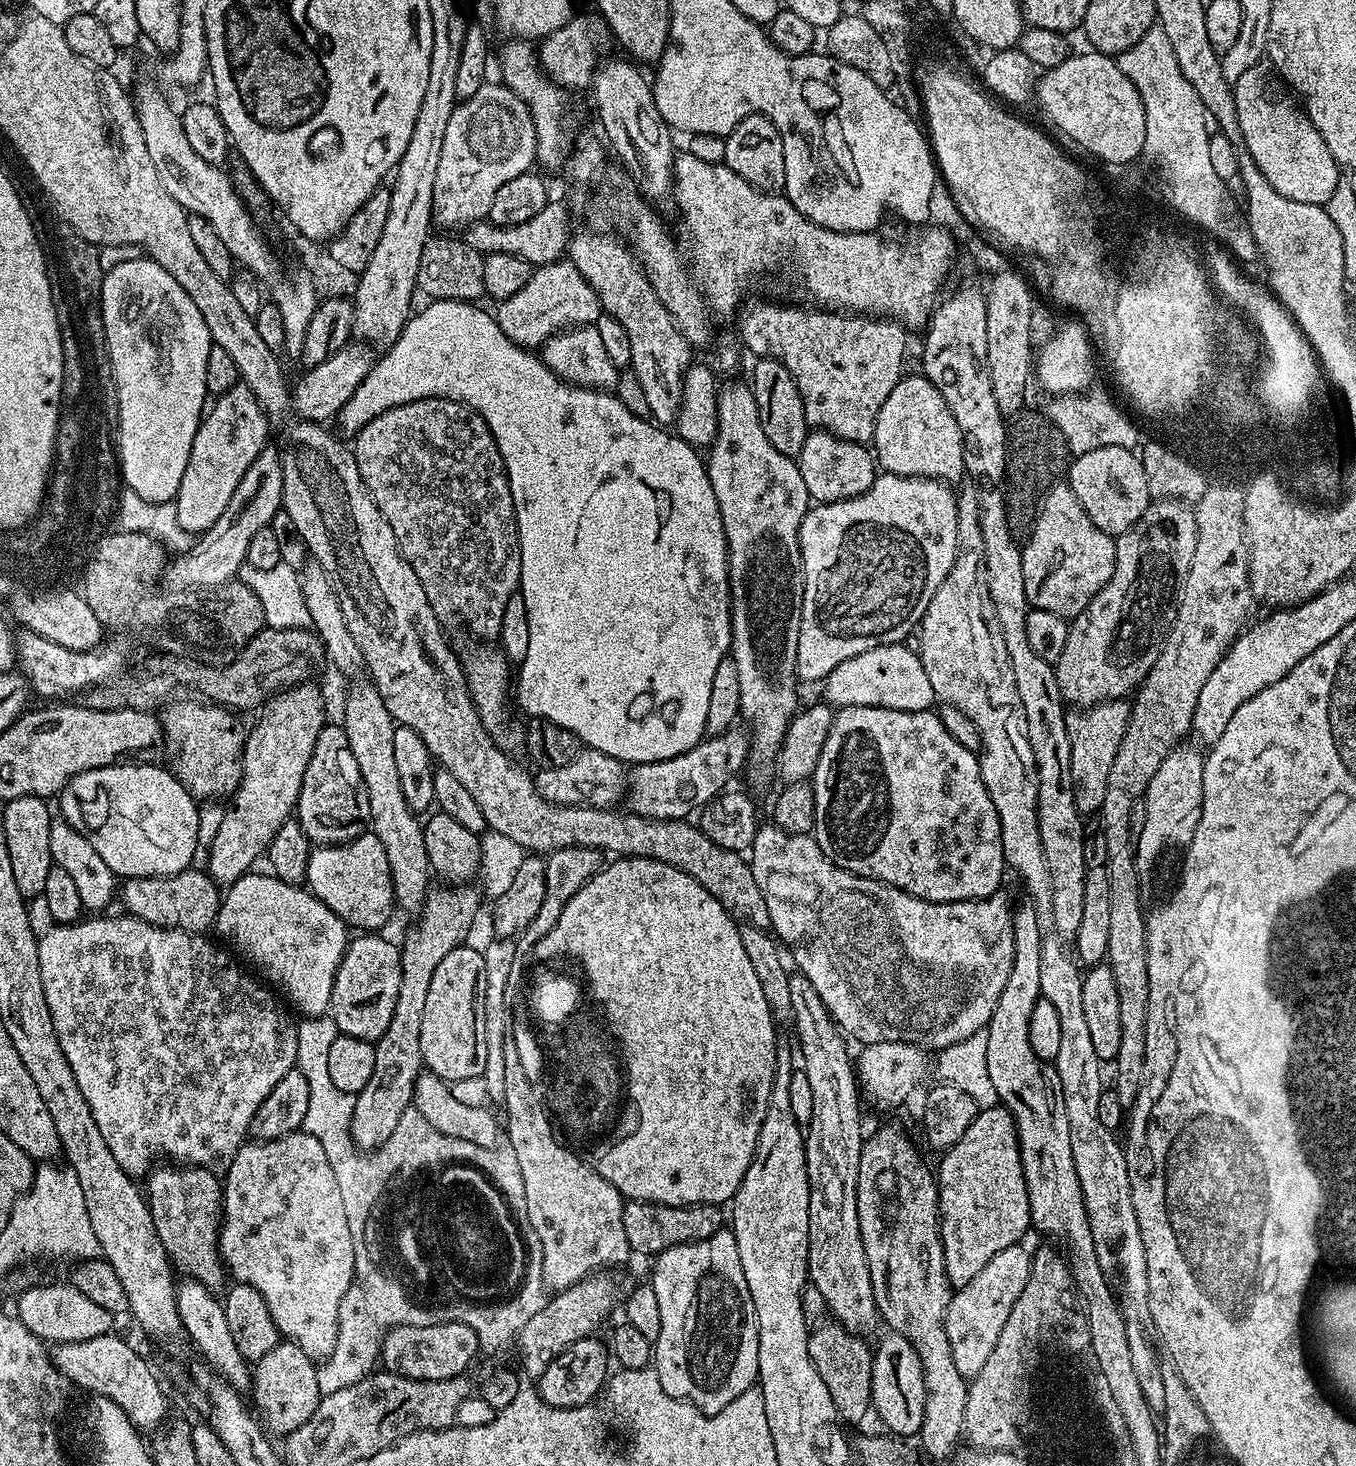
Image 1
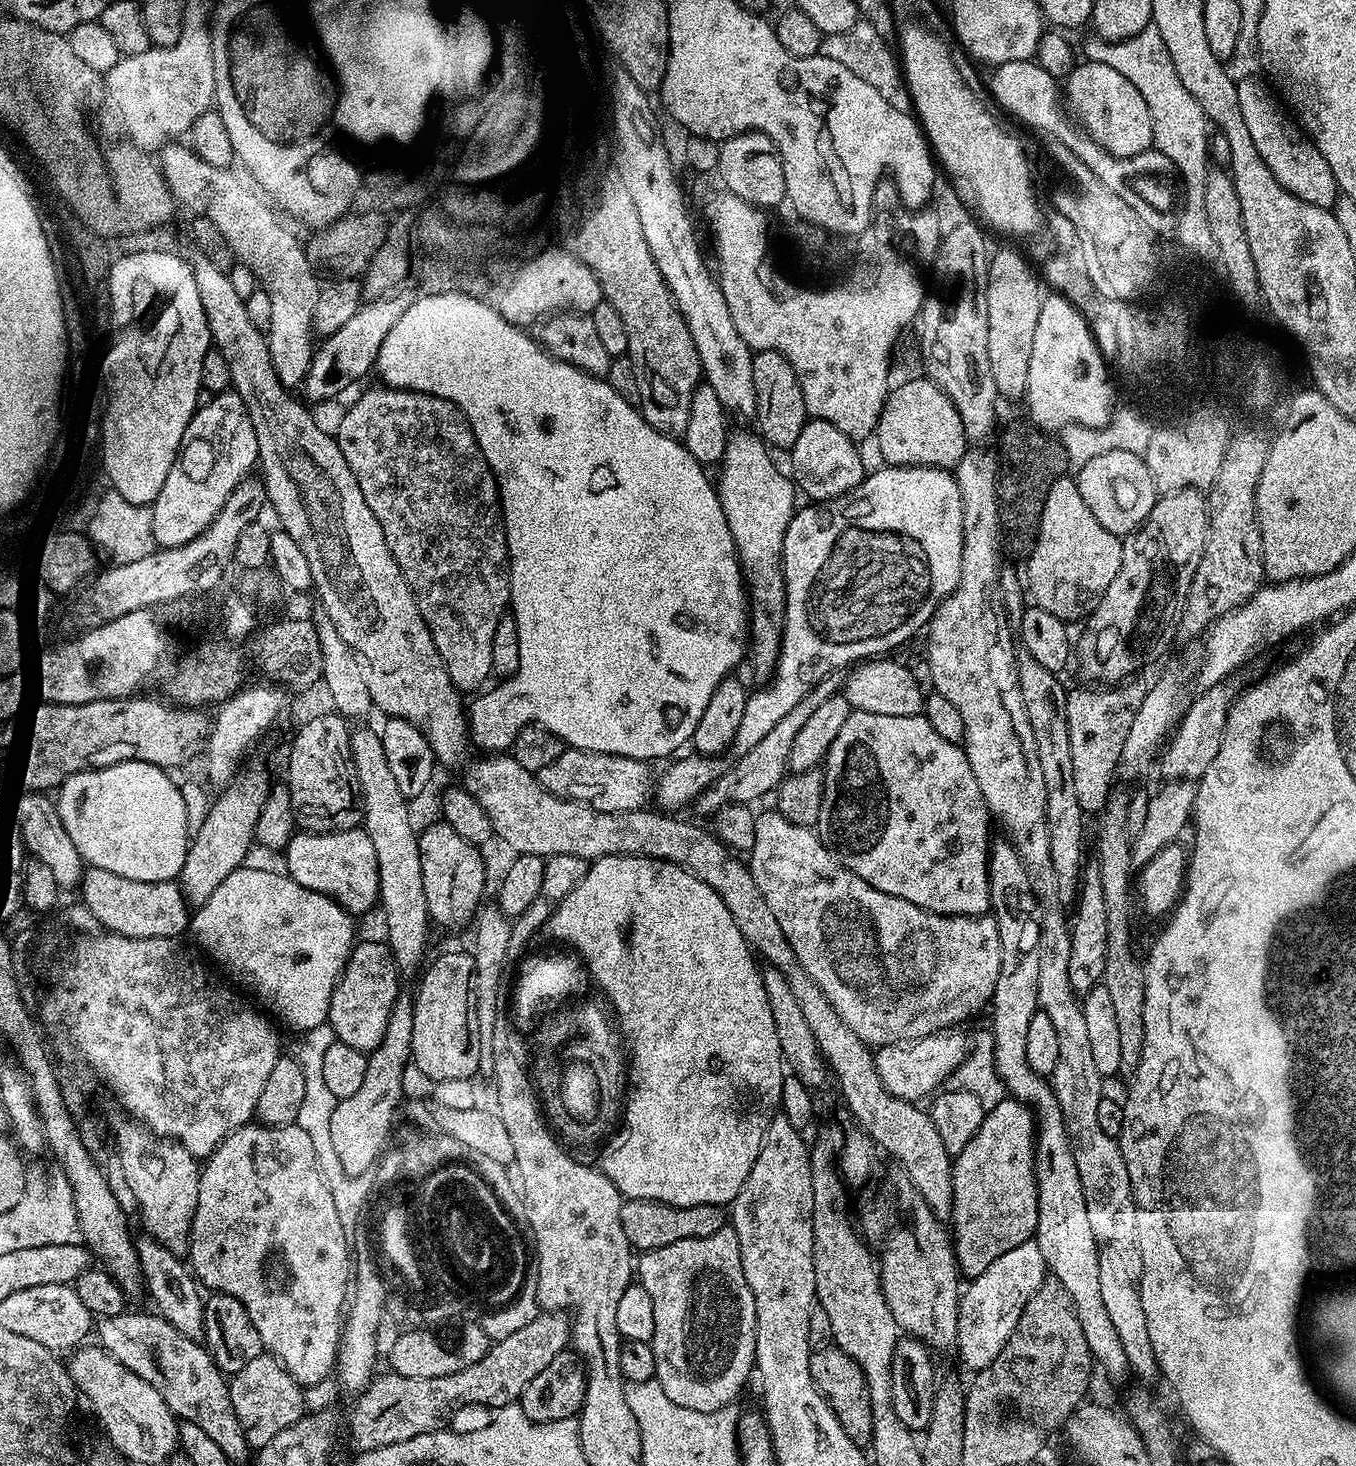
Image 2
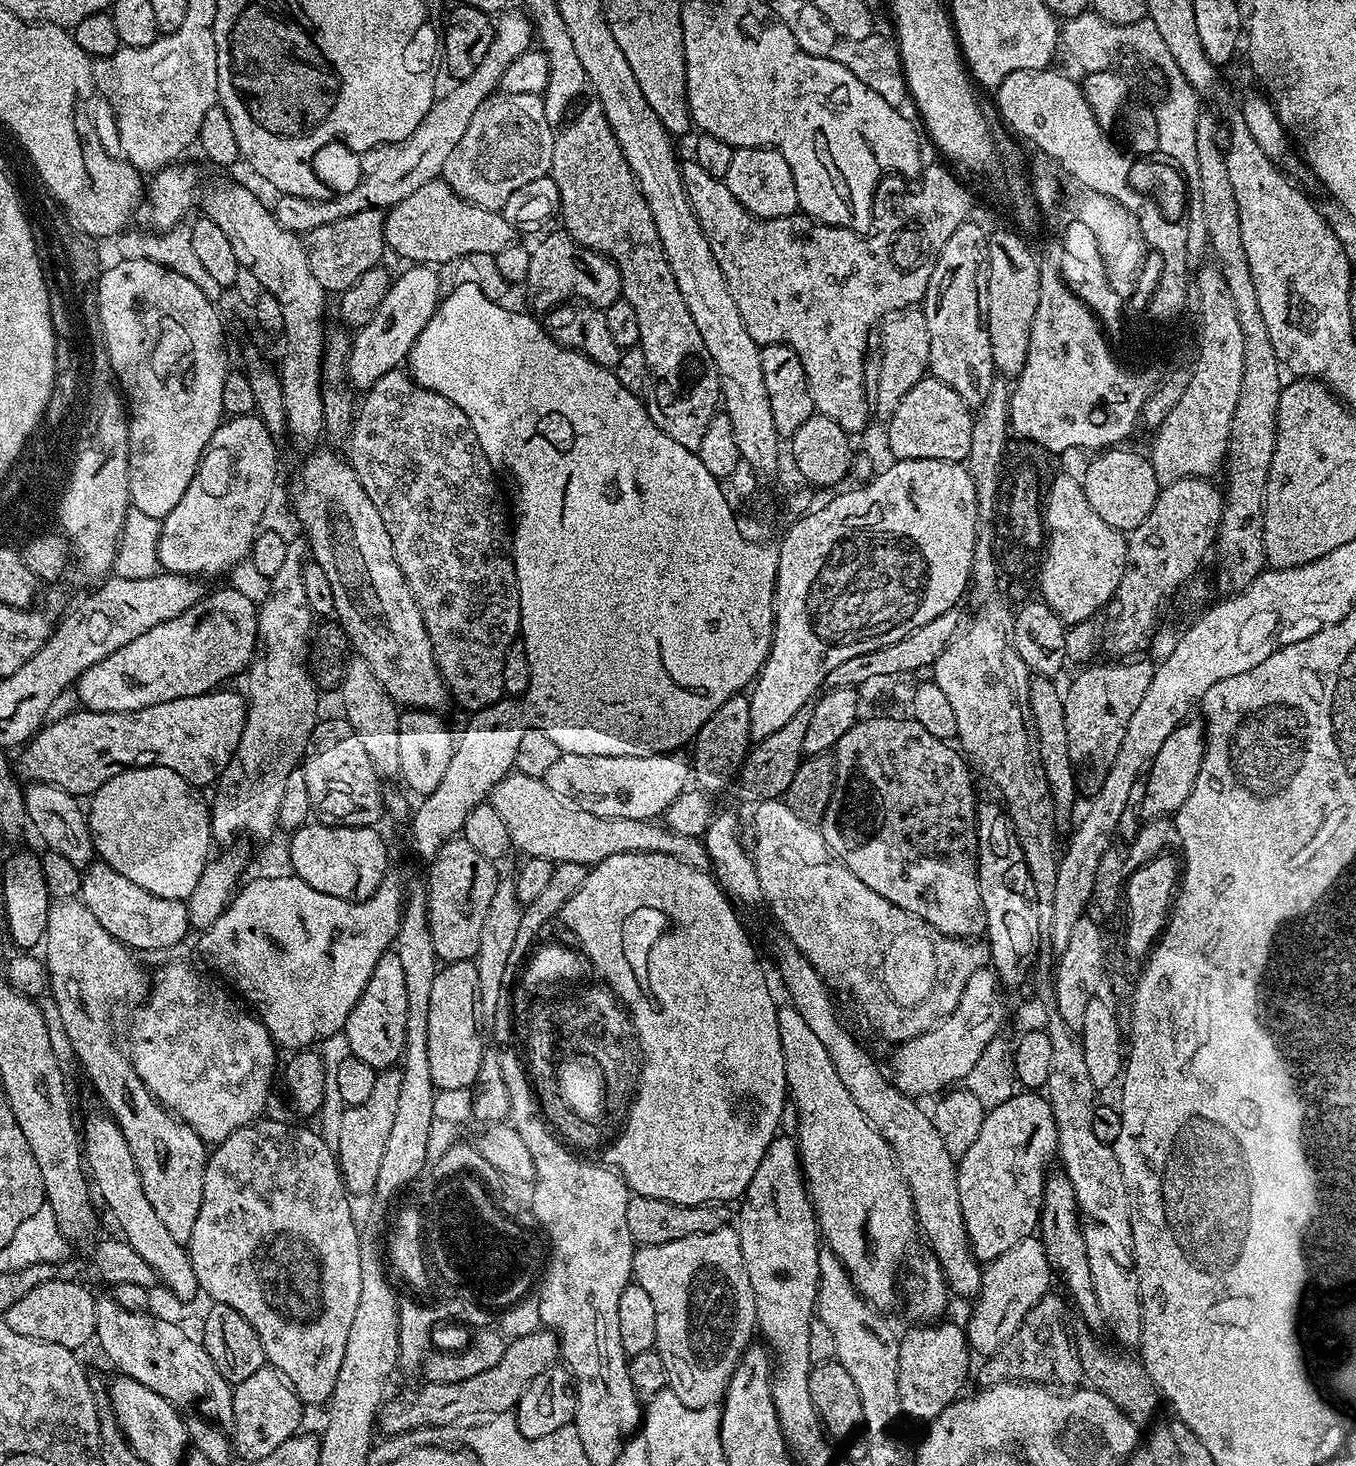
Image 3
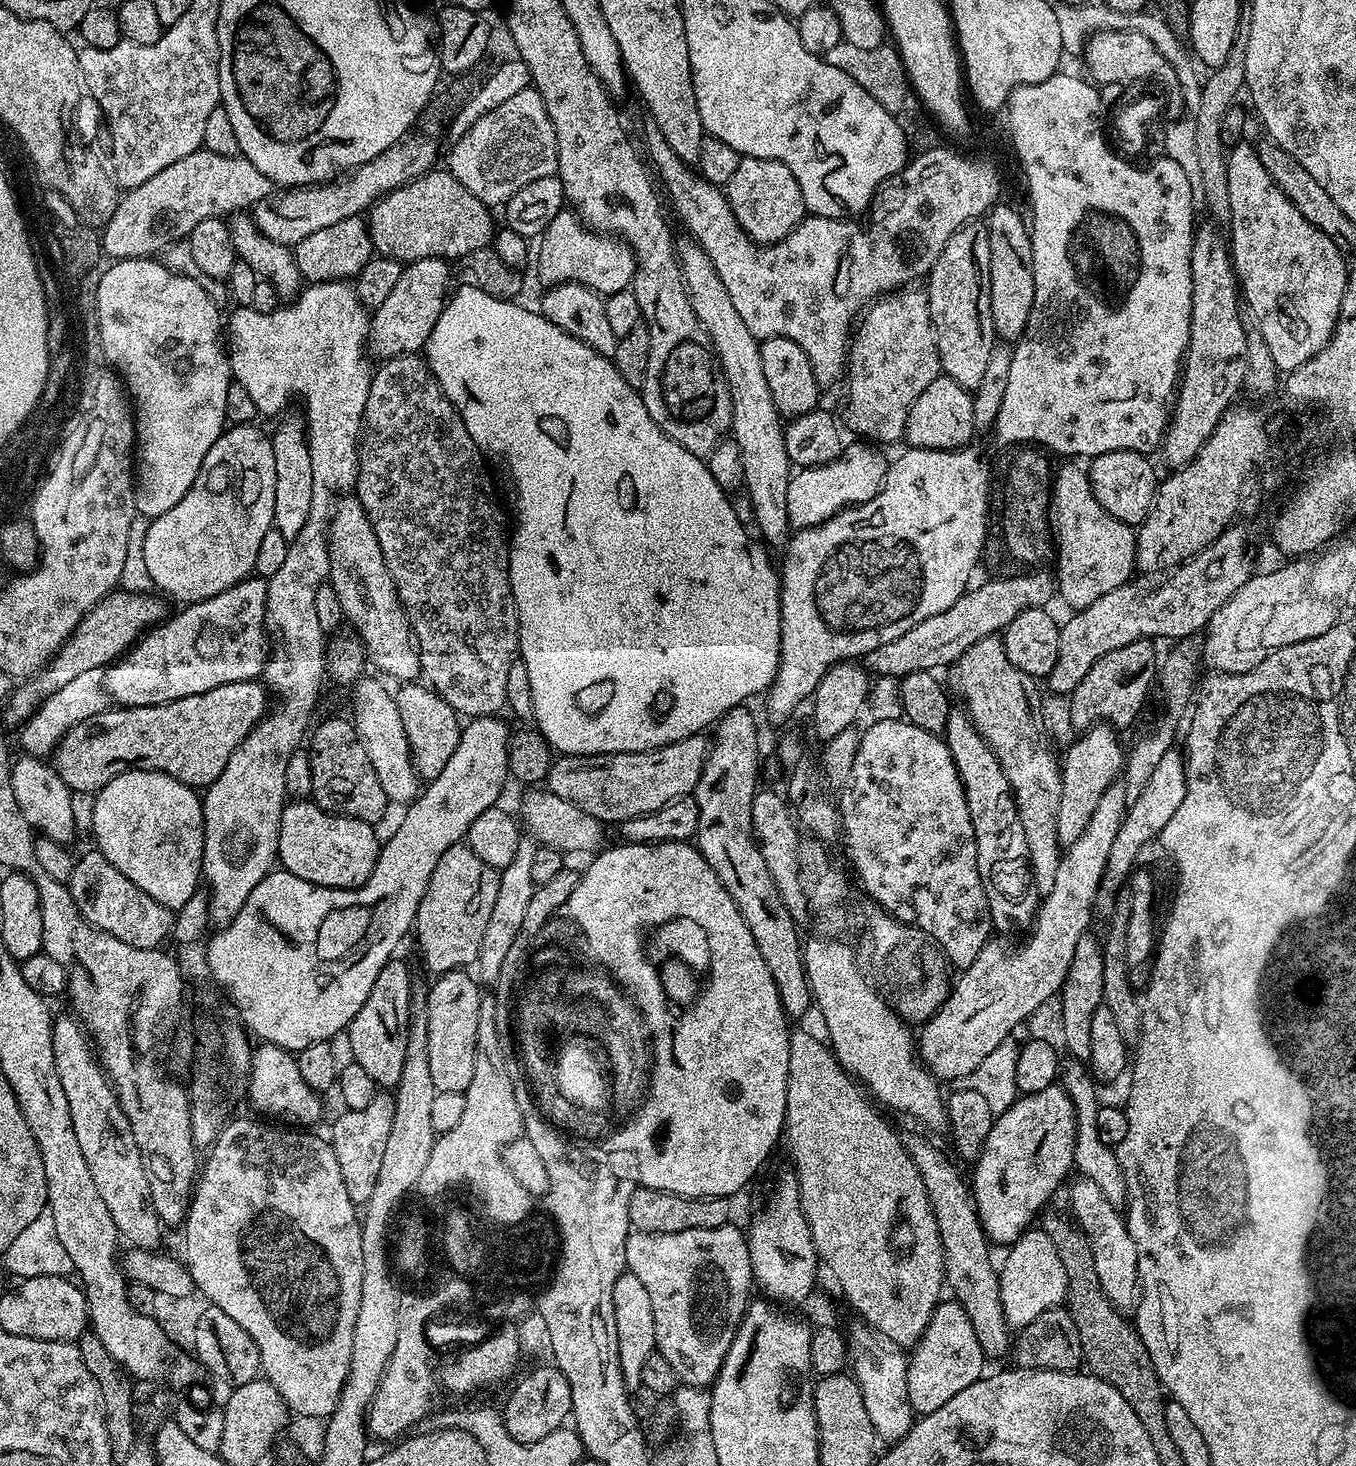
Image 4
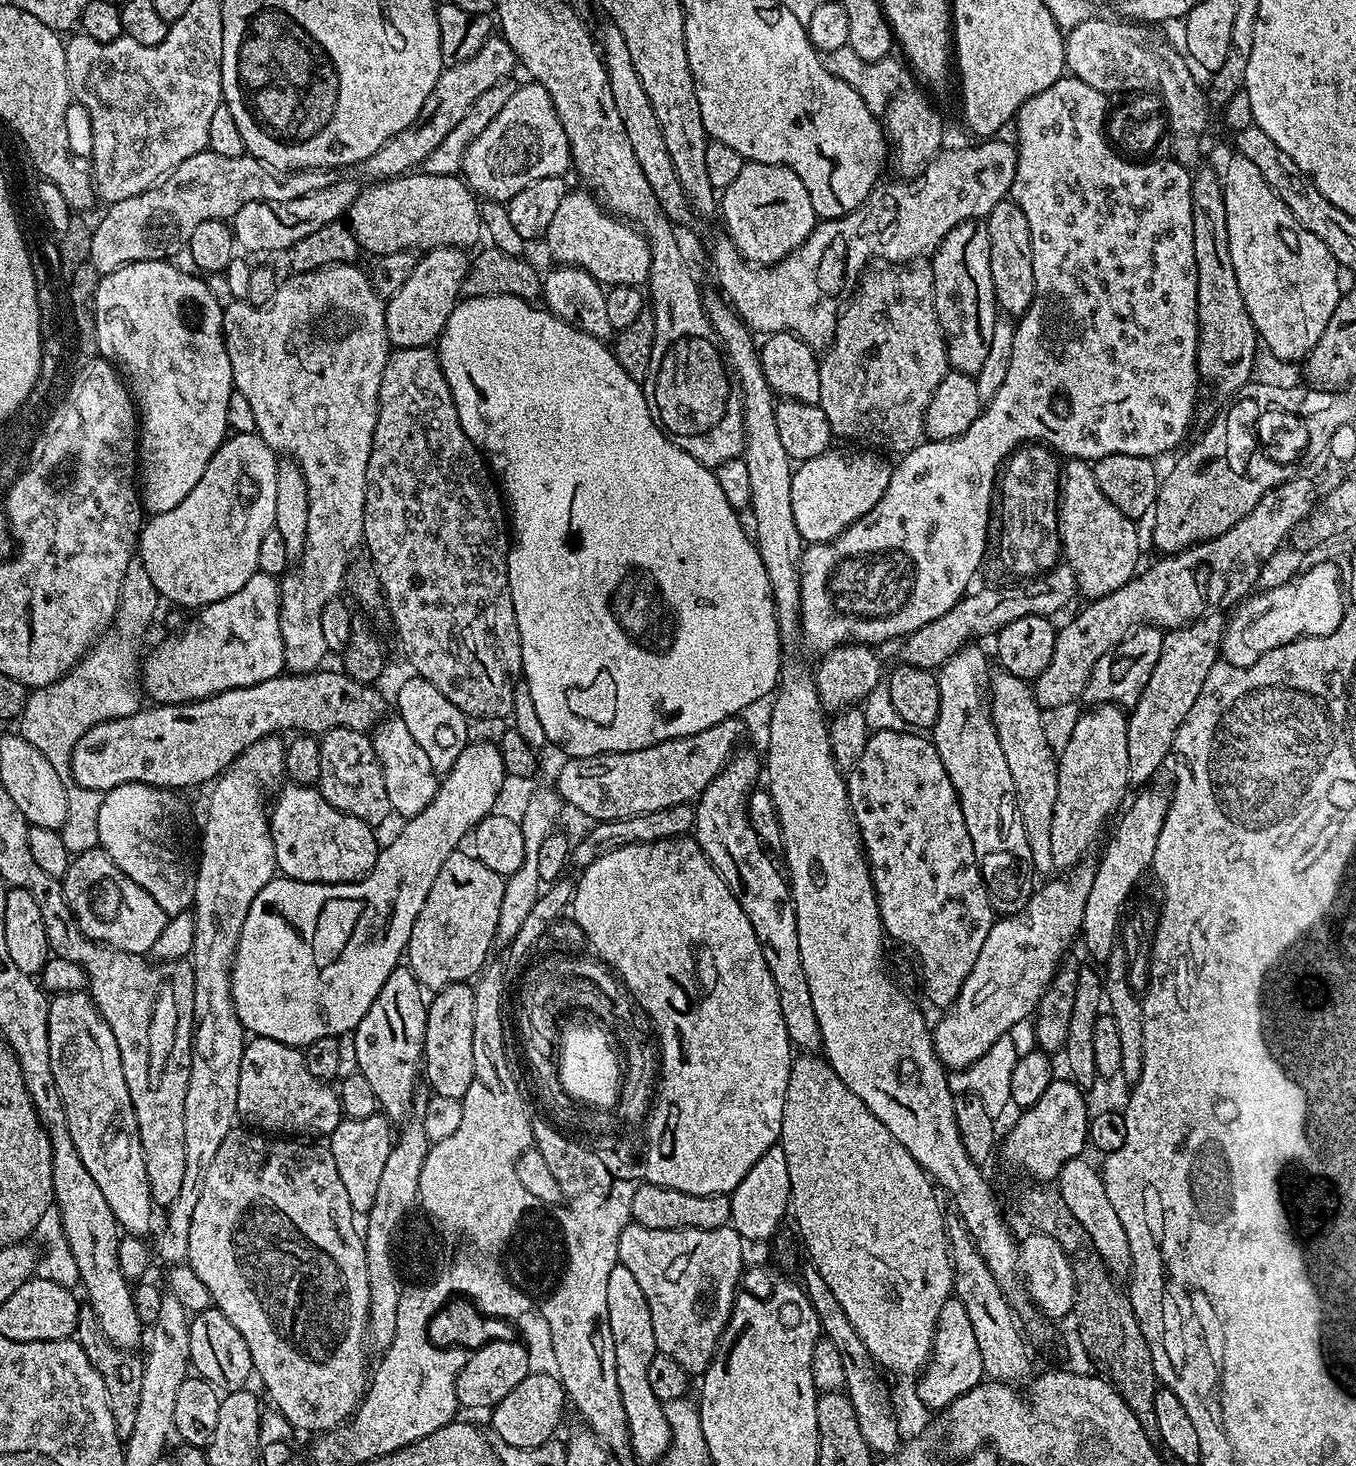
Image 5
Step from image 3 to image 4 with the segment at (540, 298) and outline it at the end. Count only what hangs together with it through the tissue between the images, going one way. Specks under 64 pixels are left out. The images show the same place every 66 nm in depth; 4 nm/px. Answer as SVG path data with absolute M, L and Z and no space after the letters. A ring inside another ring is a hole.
M575 211L559 212L554 222L550 222L550 226L546 226L538 238L538 244L540 253L537 256L535 253L534 268L536 264L536 272L544 286L565 284L573 280L575 284L585 284L605 298L610 294L629 291L632 287L636 258L631 248L615 236L585 228Z

